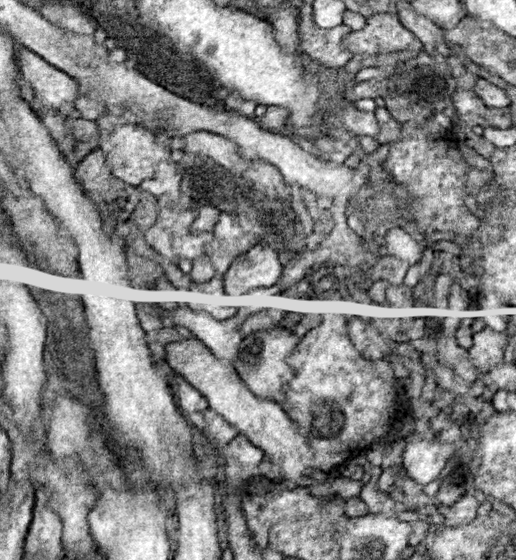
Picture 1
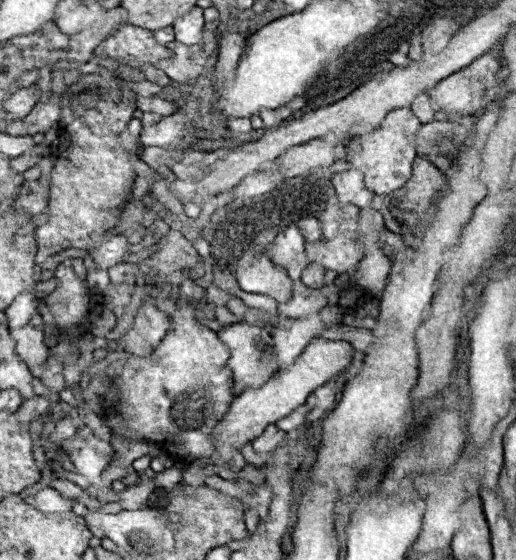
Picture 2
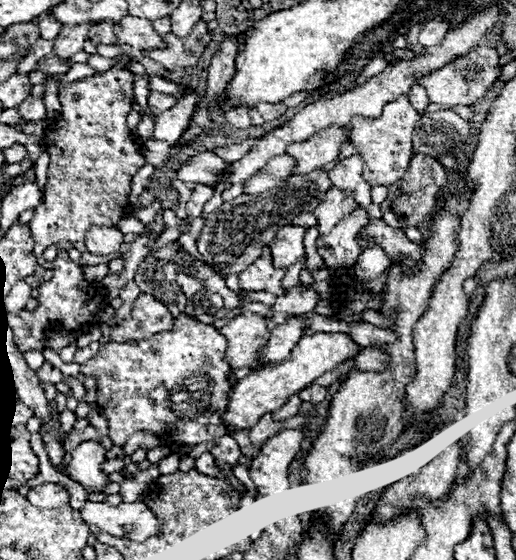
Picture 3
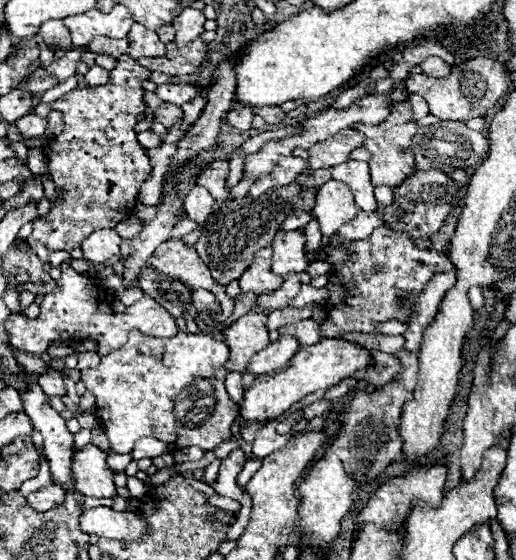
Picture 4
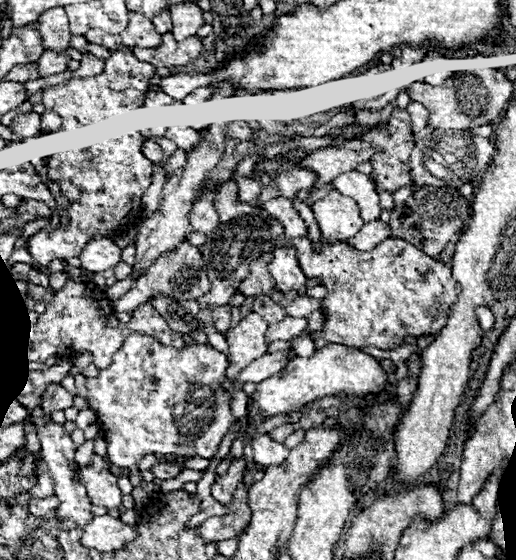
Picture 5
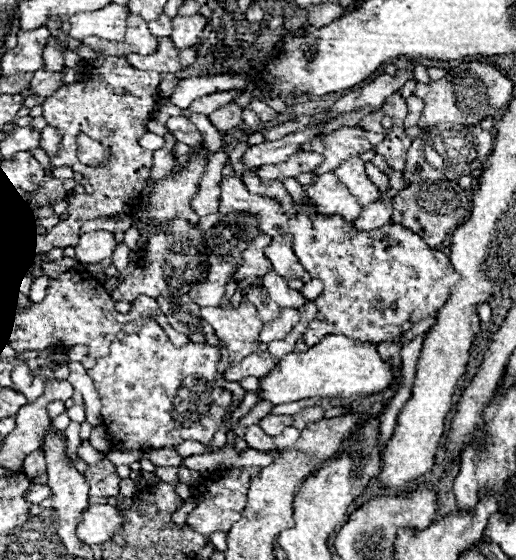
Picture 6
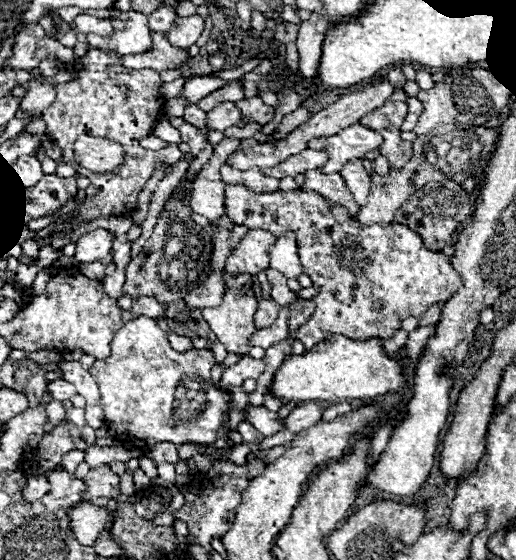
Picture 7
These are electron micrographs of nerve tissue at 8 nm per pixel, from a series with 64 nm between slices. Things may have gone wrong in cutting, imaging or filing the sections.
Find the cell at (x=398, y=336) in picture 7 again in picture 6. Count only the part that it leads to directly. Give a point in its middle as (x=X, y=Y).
(x=391, y=353)

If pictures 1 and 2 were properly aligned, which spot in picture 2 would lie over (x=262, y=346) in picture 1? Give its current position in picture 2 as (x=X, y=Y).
(x=253, y=343)

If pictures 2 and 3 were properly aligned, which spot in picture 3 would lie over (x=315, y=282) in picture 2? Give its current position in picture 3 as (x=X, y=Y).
(x=313, y=277)

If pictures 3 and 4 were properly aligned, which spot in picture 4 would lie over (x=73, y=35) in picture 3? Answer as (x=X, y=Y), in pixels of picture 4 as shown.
(x=77, y=47)

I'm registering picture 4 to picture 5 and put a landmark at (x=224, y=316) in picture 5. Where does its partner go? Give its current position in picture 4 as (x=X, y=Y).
(x=222, y=307)

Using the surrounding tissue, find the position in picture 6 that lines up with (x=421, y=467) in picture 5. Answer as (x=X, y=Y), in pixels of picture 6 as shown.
(x=419, y=459)

